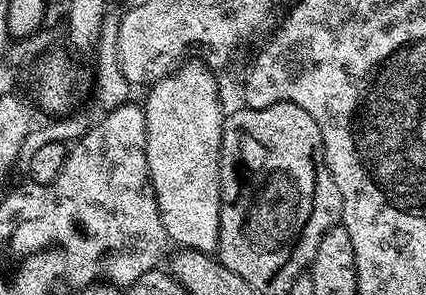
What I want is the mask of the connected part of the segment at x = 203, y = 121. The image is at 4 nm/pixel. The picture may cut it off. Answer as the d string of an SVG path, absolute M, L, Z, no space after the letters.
M186 60L168 74L166 78L160 78L158 82L152 83L148 87L149 95L143 101L143 109L145 111L145 127L147 128L147 144L145 151L147 152L147 168L149 169L149 179L153 185L155 192L155 200L157 207L161 213L161 223L165 229L166 239L170 243L174 242L174 247L184 248L187 250L201 250L202 253L212 255L217 248L219 240L219 212L221 211L221 137L225 131L225 120L227 110L221 107L221 90L217 87L218 75L210 70L204 62L200 60Z

